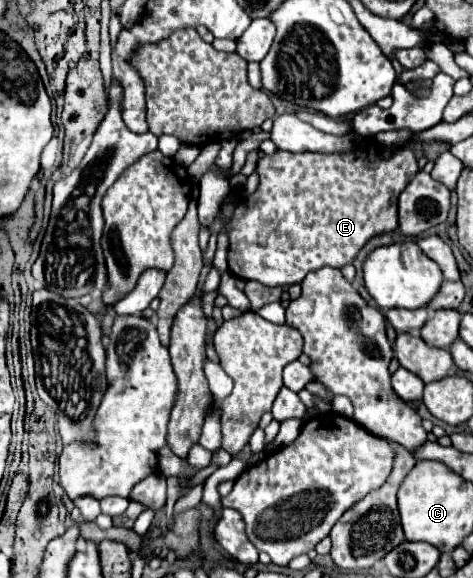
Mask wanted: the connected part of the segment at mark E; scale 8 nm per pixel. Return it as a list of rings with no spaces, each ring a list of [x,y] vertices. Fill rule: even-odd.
[[[366,138],[356,150],[344,154],[290,154],[284,150],[276,150],[270,156],[258,160],[258,190],[248,198],[238,198],[234,192],[236,210],[232,220],[224,226],[216,216],[210,232],[218,234],[222,228],[230,234],[228,248],[228,268],[232,274],[244,280],[258,280],[268,286],[290,286],[302,282],[304,276],[322,266],[342,268],[344,264],[352,264],[356,254],[364,248],[364,244],[382,234],[392,232],[398,226],[398,194],[406,188],[406,184],[420,170],[414,150],[410,146],[398,148],[392,158],[380,158],[380,146],[376,140]]]

